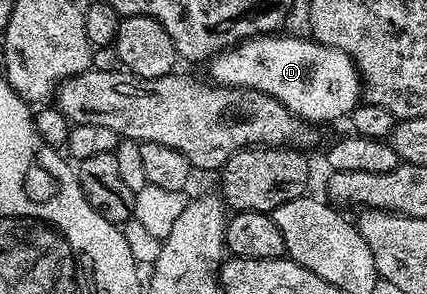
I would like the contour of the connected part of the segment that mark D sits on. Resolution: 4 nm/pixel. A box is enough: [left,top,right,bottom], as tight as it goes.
[208,34,363,122]

